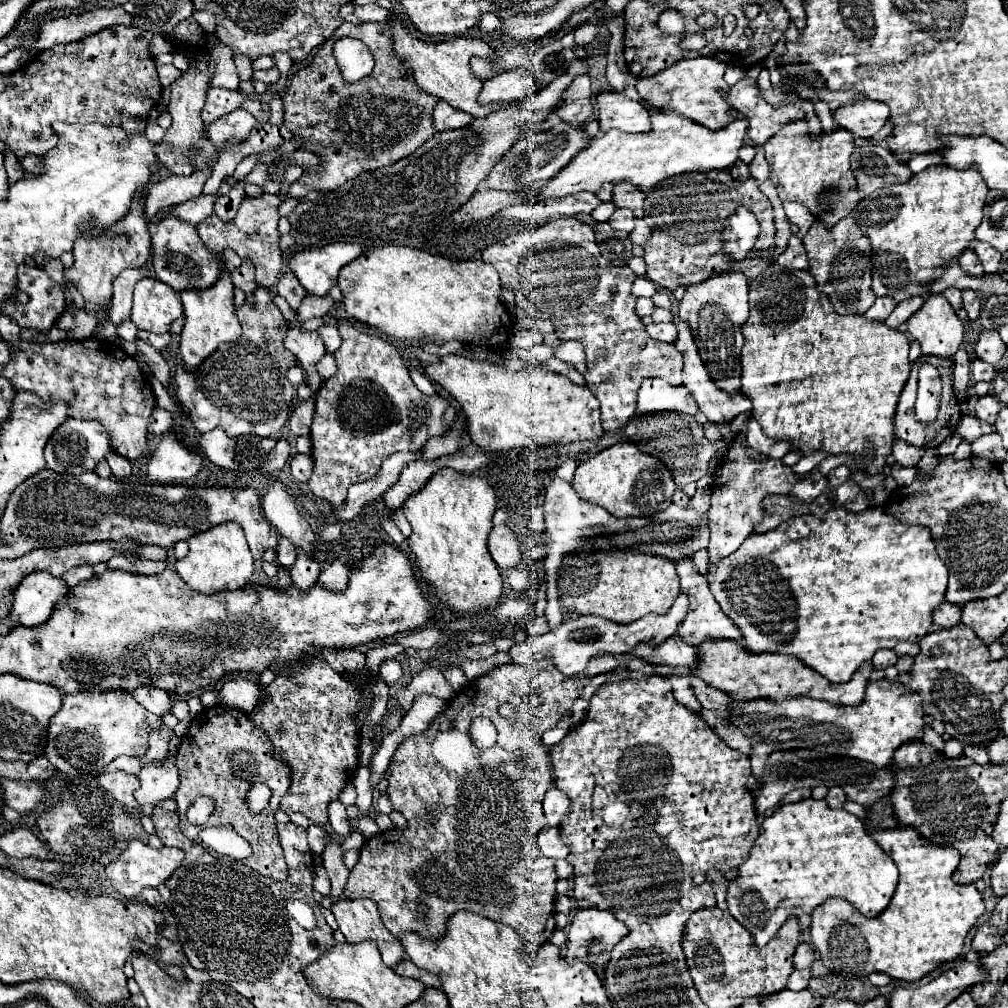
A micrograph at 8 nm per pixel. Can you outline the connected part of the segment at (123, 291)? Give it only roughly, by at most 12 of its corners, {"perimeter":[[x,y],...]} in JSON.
{"perimeter":[[143,268],[123,270],[113,284],[109,320],[119,324],[131,314],[133,284]]}

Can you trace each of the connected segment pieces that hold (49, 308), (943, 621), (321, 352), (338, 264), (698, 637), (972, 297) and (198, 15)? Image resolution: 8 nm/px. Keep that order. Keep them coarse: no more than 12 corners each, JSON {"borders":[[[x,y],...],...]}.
{"borders":[[[39,266],[17,268],[27,304],[7,300],[1,314],[19,328],[49,332],[65,310],[63,290]],[[943,602],[933,612],[935,628],[961,624],[961,608]],[[289,328],[285,348],[307,372],[305,382],[315,396],[321,378],[315,364],[325,356],[317,332]],[[333,242],[289,256],[309,294],[325,296],[339,270],[365,254]],[[681,574],[689,612],[677,634],[685,644],[737,640],[739,628],[715,602],[705,576]],[[963,290],[963,308],[969,320],[977,320],[981,300],[977,292]],[[195,12],[195,20],[205,32],[215,30],[211,12]]]}

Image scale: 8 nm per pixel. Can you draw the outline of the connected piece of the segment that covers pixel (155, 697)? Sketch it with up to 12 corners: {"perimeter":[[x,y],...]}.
{"perimeter":[[135,688],[133,698],[151,714],[171,712],[173,698],[159,688]]}

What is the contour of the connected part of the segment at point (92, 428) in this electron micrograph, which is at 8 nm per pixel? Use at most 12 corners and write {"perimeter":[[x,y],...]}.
{"perimeter":[[67,418],[47,440],[45,462],[79,476],[107,456],[97,422]]}

